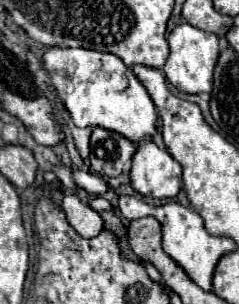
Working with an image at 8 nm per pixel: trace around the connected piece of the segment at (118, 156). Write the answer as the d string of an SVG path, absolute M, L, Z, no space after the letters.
M100 126L92 128L90 146L92 146L90 150L92 170L108 178L120 176L128 158L132 158L132 154L136 152L136 144L132 140Z

